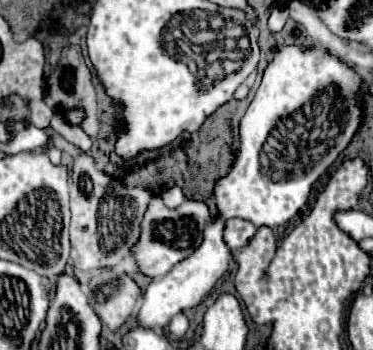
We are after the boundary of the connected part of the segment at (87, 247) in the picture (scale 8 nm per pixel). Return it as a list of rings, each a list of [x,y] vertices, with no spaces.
[[[75,155],[71,169],[71,259],[75,269],[97,271],[133,259],[133,245],[141,237],[141,221],[151,199],[149,189],[127,187],[101,171],[91,155]]]

